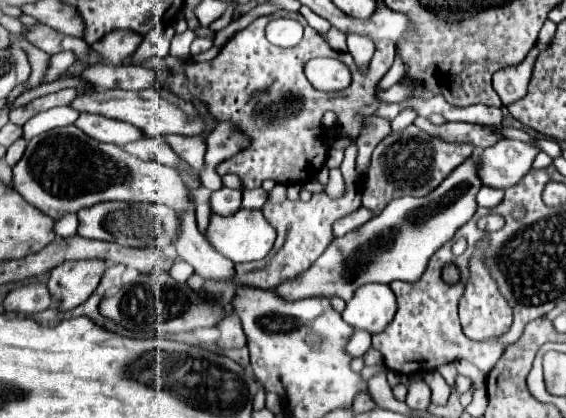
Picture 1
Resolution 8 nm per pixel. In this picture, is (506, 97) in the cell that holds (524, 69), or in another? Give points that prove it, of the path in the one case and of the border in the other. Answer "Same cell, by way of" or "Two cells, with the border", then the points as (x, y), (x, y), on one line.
Same cell, by way of (514, 96)

